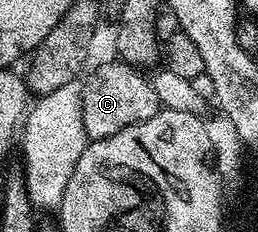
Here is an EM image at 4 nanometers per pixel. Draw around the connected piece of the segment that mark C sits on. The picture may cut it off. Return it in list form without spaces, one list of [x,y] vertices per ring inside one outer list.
[[[102,64],[82,84],[82,118],[84,130],[90,140],[103,140],[112,134],[120,134],[128,126],[136,122],[144,122],[152,118],[152,114],[160,111],[158,96],[154,92],[153,83],[146,80],[141,71],[128,64]]]

